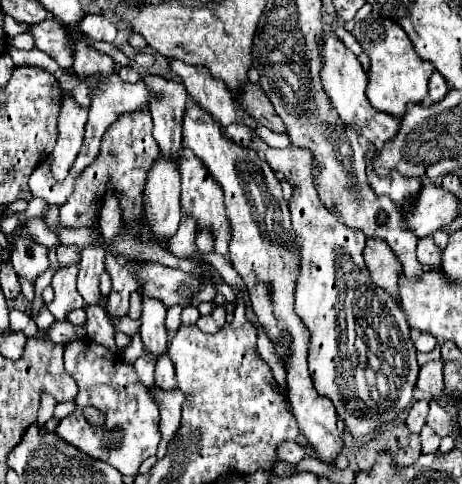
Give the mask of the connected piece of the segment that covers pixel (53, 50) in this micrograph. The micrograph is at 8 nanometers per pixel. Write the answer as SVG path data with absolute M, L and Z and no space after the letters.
M47 18L39 24L33 24L29 34L33 36L37 50L59 60L61 68L71 68L73 50L69 50L69 30L61 22Z

